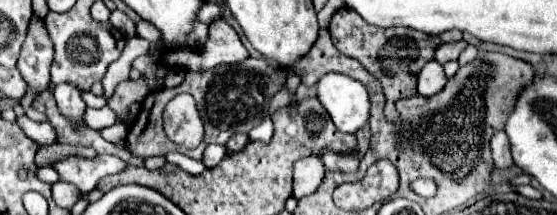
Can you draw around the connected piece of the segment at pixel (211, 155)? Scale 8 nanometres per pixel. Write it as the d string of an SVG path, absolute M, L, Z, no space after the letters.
M208 145L206 151L204 151L202 163L210 169L210 167L216 167L224 157L226 157L226 147L222 147L222 145Z

